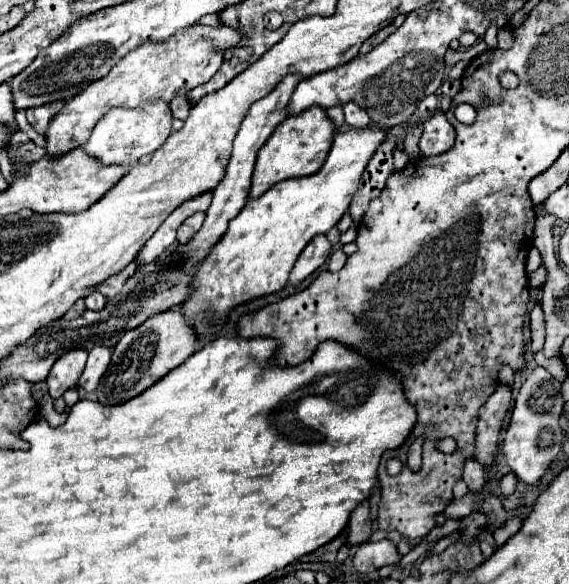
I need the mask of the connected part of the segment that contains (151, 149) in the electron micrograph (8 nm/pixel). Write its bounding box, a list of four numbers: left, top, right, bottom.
[83,101,173,167]

